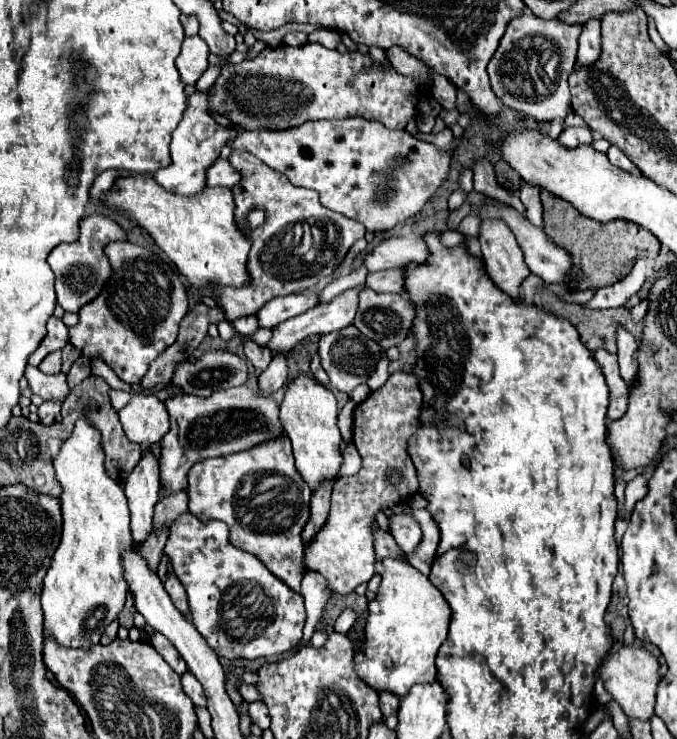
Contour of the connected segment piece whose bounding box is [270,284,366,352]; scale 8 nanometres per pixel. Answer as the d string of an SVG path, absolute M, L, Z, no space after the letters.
M354 286L340 296L332 298L328 304L318 304L312 310L306 310L304 314L298 314L282 324L278 324L272 332L270 350L272 352L288 352L294 344L300 340L314 336L314 334L326 334L334 330L342 330L344 326L350 326L354 322L356 310L358 310L358 294L362 292L362 286Z

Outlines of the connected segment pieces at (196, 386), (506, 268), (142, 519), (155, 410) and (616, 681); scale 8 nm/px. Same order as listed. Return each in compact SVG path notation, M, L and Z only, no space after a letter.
M212 350L196 362L182 362L174 372L174 384L186 394L210 396L216 390L242 386L248 380L246 360L232 352Z
M482 220L480 244L482 244L482 262L484 262L484 268L486 268L488 278L490 278L502 292L506 292L514 302L522 300L520 284L522 284L522 280L530 274L530 270L528 270L528 266L524 264L522 250L520 250L520 246L518 246L512 230L510 230L502 220Z
M146 452L138 466L132 470L128 480L124 482L124 492L128 498L130 508L130 528L134 544L140 546L146 536L152 532L152 516L154 506L158 502L160 492L160 474L158 474L158 460L152 452Z
M134 394L118 414L126 436L142 448L160 442L168 432L168 410L154 394Z
M622 646L618 654L604 660L600 674L604 678L606 690L622 706L626 716L638 718L638 720L650 720L654 716L656 686L660 682L660 674L658 674L658 660L650 652L646 652L640 646L630 646L630 648Z

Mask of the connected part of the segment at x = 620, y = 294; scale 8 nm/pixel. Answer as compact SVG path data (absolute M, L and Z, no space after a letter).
M638 260L636 266L632 268L632 272L618 280L616 284L612 286L606 286L606 288L600 288L592 300L584 302L582 306L584 308L614 308L614 306L622 306L630 296L634 296L642 284L646 280L646 260Z

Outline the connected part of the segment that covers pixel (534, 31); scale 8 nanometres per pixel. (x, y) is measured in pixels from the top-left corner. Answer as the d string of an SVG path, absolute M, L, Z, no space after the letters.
M526 10L522 18L510 22L486 68L494 94L512 110L524 112L538 122L566 118L570 112L568 76L574 70L582 28L582 24L566 24L560 20L546 22Z

